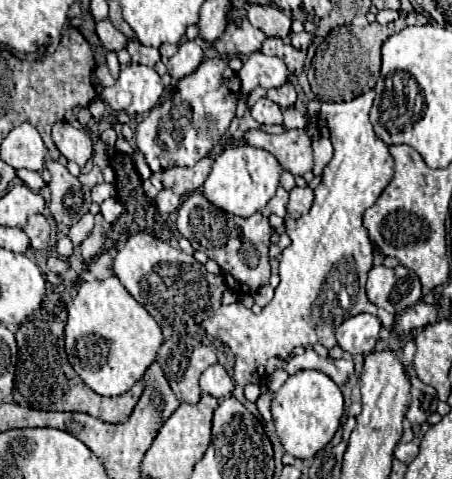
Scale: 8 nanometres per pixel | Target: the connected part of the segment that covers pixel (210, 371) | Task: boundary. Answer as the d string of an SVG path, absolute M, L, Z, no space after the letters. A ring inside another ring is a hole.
M213 364L201 374L201 390L215 398L231 396L233 388L235 388L235 382L221 364Z

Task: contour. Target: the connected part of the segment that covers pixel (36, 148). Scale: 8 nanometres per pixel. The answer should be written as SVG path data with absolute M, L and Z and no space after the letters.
M23 122L15 130L11 130L7 134L7 138L1 142L1 160L7 162L9 166L13 166L15 170L25 168L25 170L41 172L45 168L45 144L43 144L39 132L29 122Z

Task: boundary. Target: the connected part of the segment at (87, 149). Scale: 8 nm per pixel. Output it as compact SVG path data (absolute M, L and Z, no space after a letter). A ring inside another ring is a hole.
M57 122L53 126L53 142L59 152L79 166L85 166L87 160L93 156L91 150L91 136L85 130L77 130L67 122Z

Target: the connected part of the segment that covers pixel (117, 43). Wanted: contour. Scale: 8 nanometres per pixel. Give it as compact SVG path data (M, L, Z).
M109 18L97 22L97 36L99 36L99 40L101 40L101 44L103 44L105 50L115 50L115 52L119 52L119 50L125 48L125 44L127 44L127 36L121 34L121 32L111 24Z

